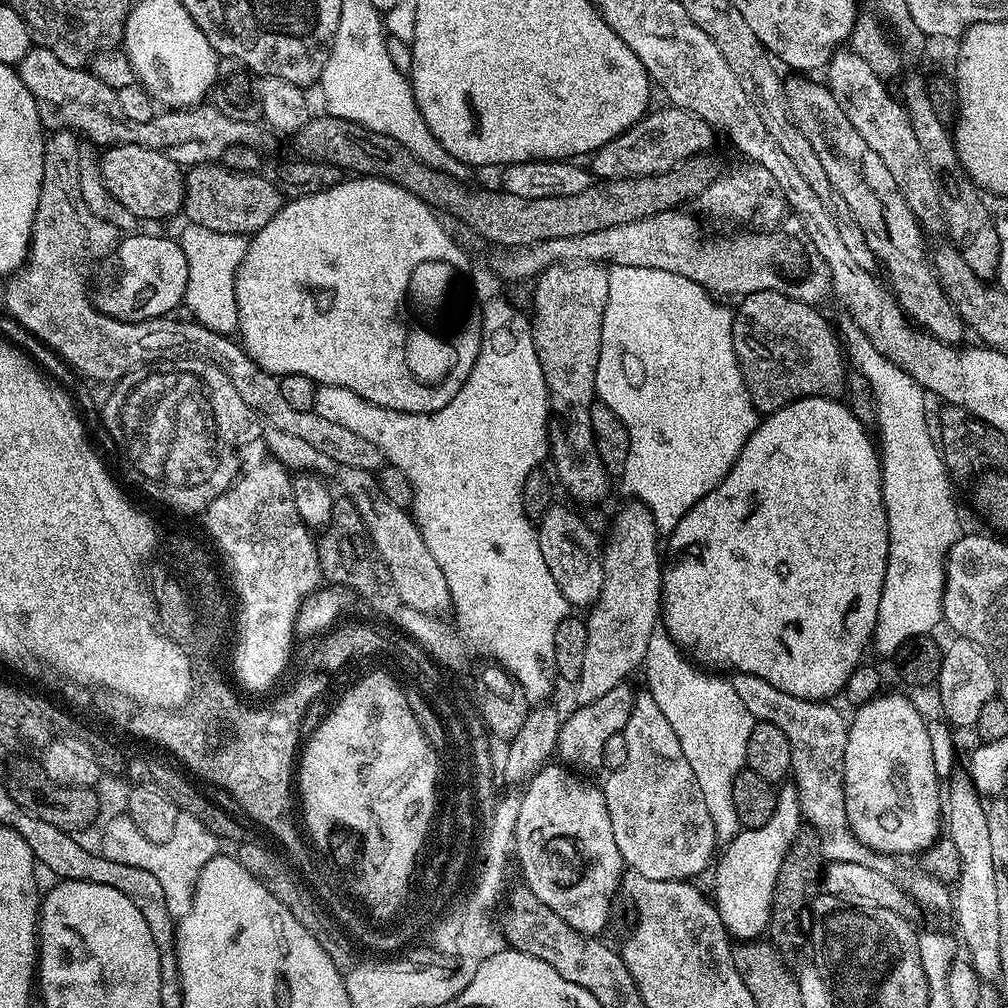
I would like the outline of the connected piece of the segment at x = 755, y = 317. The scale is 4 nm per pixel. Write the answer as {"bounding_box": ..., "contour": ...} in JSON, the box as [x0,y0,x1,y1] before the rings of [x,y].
{"bounding_box":[732,290,846,414],"contour":[[[762,290],[755,292],[749,296],[743,297],[739,301],[740,309],[735,309],[732,318],[732,337],[734,338],[734,354],[740,363],[740,369],[744,375],[744,381],[748,387],[748,393],[752,399],[753,406],[756,407],[757,413],[767,414],[777,412],[782,406],[786,406],[791,400],[801,400],[803,396],[830,396],[833,398],[841,395],[840,391],[846,388],[846,371],[844,372],[844,356],[840,353],[840,344],[836,341],[836,336],[832,333],[832,328],[828,325],[826,317],[820,313],[819,307],[807,304],[806,302],[798,302],[794,298],[786,298],[786,294],[781,292],[771,292],[770,290]]]}

